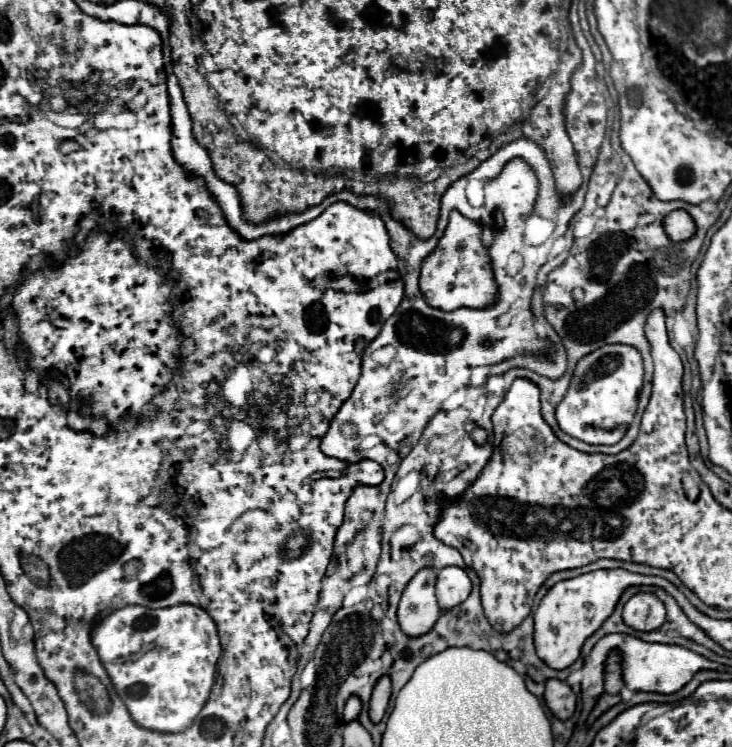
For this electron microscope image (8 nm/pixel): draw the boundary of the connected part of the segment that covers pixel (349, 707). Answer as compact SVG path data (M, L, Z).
M351 696L345 704L345 722L351 722L351 720L357 720L361 714L361 700L357 696Z

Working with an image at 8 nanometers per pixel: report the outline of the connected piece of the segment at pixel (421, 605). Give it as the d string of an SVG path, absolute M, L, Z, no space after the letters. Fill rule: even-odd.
M423 568L413 576L413 580L403 590L397 620L401 630L411 638L419 638L431 632L441 616L435 598L435 578L437 578L435 570Z

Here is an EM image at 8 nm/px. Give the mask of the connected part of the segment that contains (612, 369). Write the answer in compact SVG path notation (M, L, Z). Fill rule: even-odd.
M625 344L601 346L599 350L587 354L583 360L579 360L579 364L575 366L569 390L557 406L557 422L559 422L563 432L567 432L567 434L571 434L571 436L575 436L583 442L615 444L623 438L629 424L633 422L633 416L635 416L635 410L637 410L637 396L639 396L641 386L643 386L641 354L633 346L625 346Z

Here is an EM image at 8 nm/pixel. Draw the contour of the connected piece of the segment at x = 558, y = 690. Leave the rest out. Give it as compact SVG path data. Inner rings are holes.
M547 680L545 704L559 720L569 720L573 716L575 702L577 702L577 698L575 698L573 690L565 682L561 682L561 680Z

